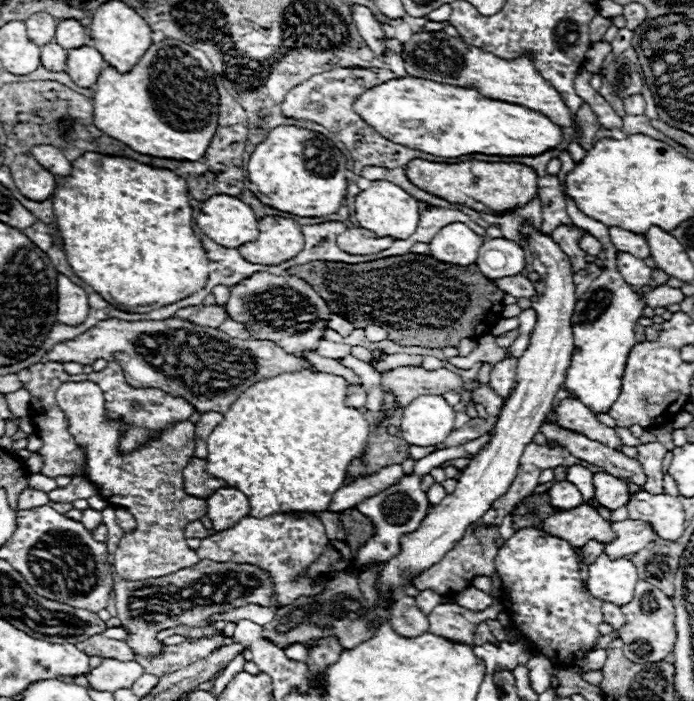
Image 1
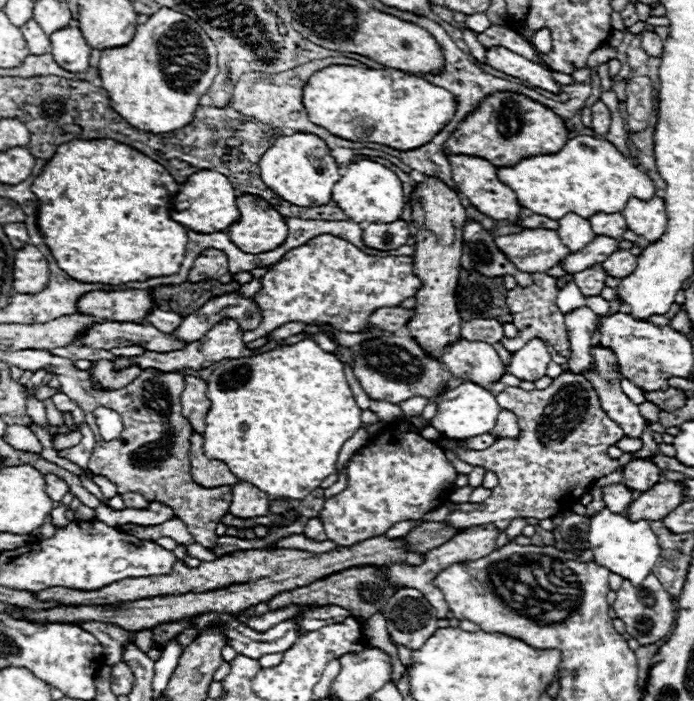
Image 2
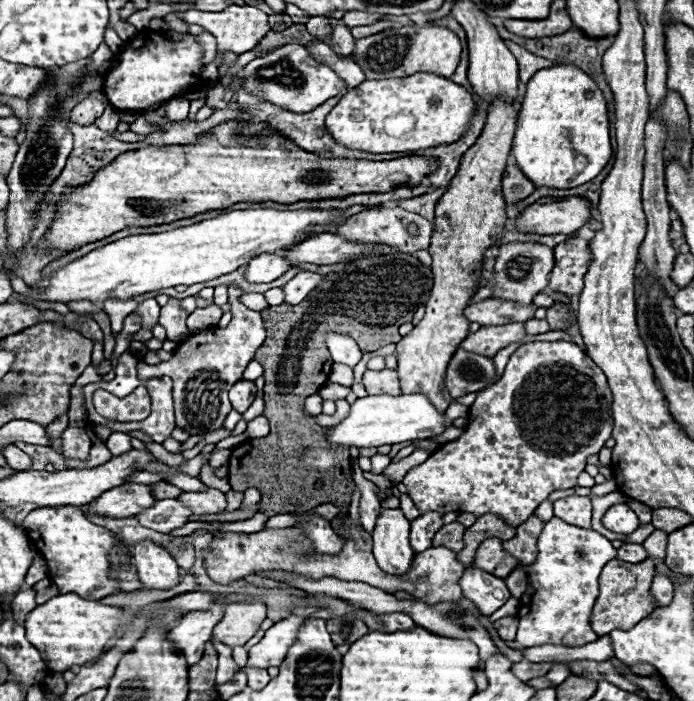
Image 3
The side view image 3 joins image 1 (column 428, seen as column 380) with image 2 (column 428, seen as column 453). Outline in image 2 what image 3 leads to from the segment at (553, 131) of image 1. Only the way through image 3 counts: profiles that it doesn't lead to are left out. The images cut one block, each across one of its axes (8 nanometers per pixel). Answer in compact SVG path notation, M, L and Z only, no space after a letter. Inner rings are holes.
M328 66L310 78L304 86L304 108L310 122L326 128L334 136L354 140L354 142L378 142L396 150L414 150L428 144L456 114L458 100L448 90L426 82L420 76L384 68L358 68L358 66Z

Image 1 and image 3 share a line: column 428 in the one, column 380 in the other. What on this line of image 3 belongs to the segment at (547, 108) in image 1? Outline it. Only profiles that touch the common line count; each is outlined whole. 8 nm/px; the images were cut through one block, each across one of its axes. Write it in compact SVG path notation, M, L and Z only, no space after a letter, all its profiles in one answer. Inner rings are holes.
M402 26L390 28L368 38L358 38L354 42L354 60L366 74L366 78L406 78L408 74L416 72L430 72L430 74L444 74L450 78L460 62L460 40L448 28L440 26Z

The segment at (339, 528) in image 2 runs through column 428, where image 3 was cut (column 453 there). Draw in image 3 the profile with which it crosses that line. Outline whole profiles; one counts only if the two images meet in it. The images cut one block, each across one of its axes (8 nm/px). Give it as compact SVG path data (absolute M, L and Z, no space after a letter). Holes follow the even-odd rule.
M556 340L556 342L532 342L532 344L524 344L520 346L508 360L506 364L506 370L502 374L502 378L480 390L478 396L476 396L476 402L470 406L470 416L468 416L468 426L466 426L466 432L440 446L434 454L430 454L430 458L426 462L422 462L420 466L414 466L412 470L408 470L408 474L404 476L404 484L410 492L410 498L414 500L416 508L424 514L424 512L440 512L440 514L446 514L446 512L472 512L476 516L482 516L482 514L498 514L502 520L506 520L510 526L518 526L520 522L526 522L528 516L534 514L536 506L540 502L546 500L546 496L554 490L564 490L564 488L574 488L576 486L576 480L578 476L584 472L584 466L586 466L586 458L590 454L598 454L602 448L604 448L604 442L610 438L610 432L612 432L612 394L610 394L610 388L606 384L606 376L604 372L572 342L566 342L566 340Z

